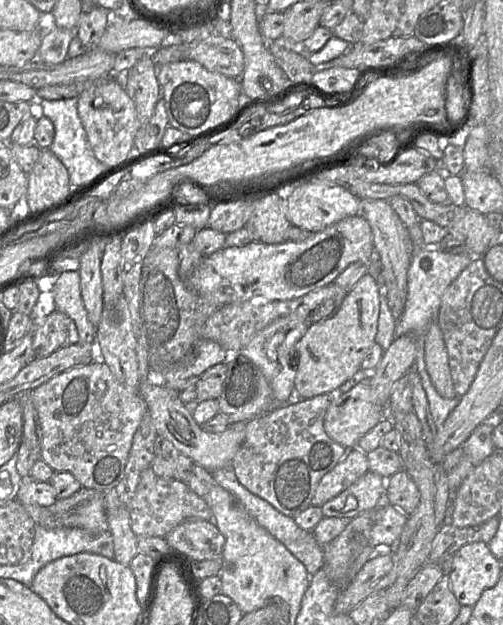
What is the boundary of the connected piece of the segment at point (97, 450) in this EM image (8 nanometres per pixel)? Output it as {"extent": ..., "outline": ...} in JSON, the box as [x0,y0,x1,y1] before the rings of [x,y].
{"extent":[31,359,147,491],"outline":[[[96,359],[90,364],[74,367],[61,372],[46,383],[31,390],[31,396],[34,407],[38,412],[43,434],[40,458],[50,467],[52,467],[55,472],[62,471],[72,473],[72,475],[81,483],[82,486],[84,486],[84,488],[92,488],[99,491],[107,491],[110,488],[115,488],[125,475],[125,468],[128,462],[134,434],[138,429],[143,416],[147,412],[146,402],[138,393],[138,391],[129,390],[116,379],[110,368],[101,359]]]}

